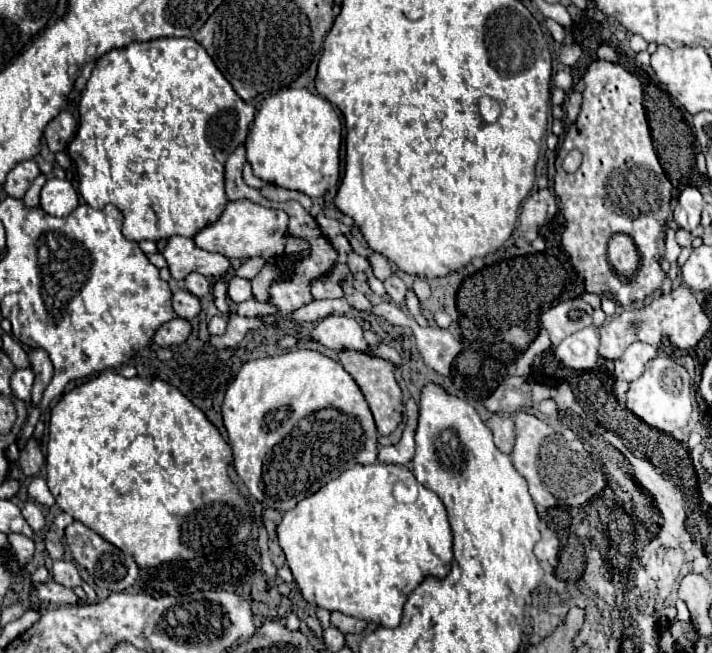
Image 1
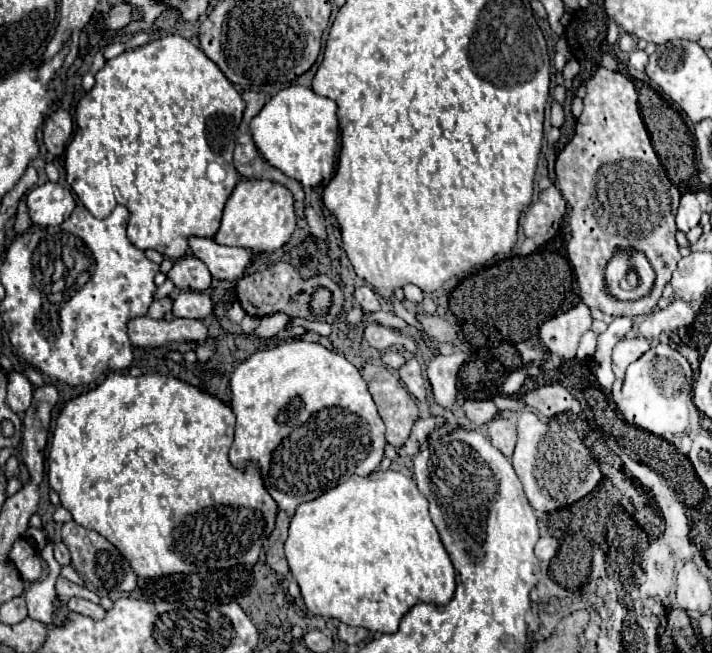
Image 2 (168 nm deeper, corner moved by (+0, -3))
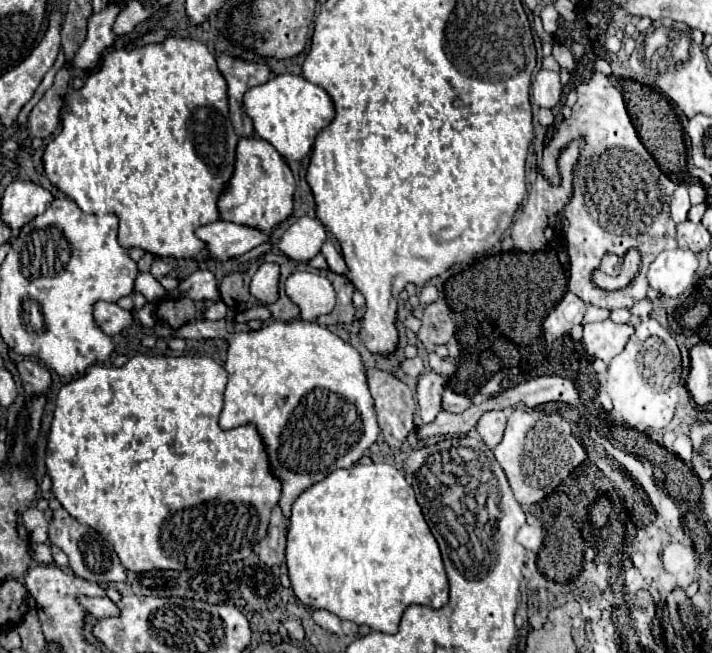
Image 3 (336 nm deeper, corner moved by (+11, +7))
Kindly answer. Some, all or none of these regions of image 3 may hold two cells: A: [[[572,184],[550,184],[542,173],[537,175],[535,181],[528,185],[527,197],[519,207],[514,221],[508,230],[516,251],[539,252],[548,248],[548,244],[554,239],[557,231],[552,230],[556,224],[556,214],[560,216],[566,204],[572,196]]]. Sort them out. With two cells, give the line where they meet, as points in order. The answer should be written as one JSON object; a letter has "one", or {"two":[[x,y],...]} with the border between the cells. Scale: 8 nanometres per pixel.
{"A":"one"}

